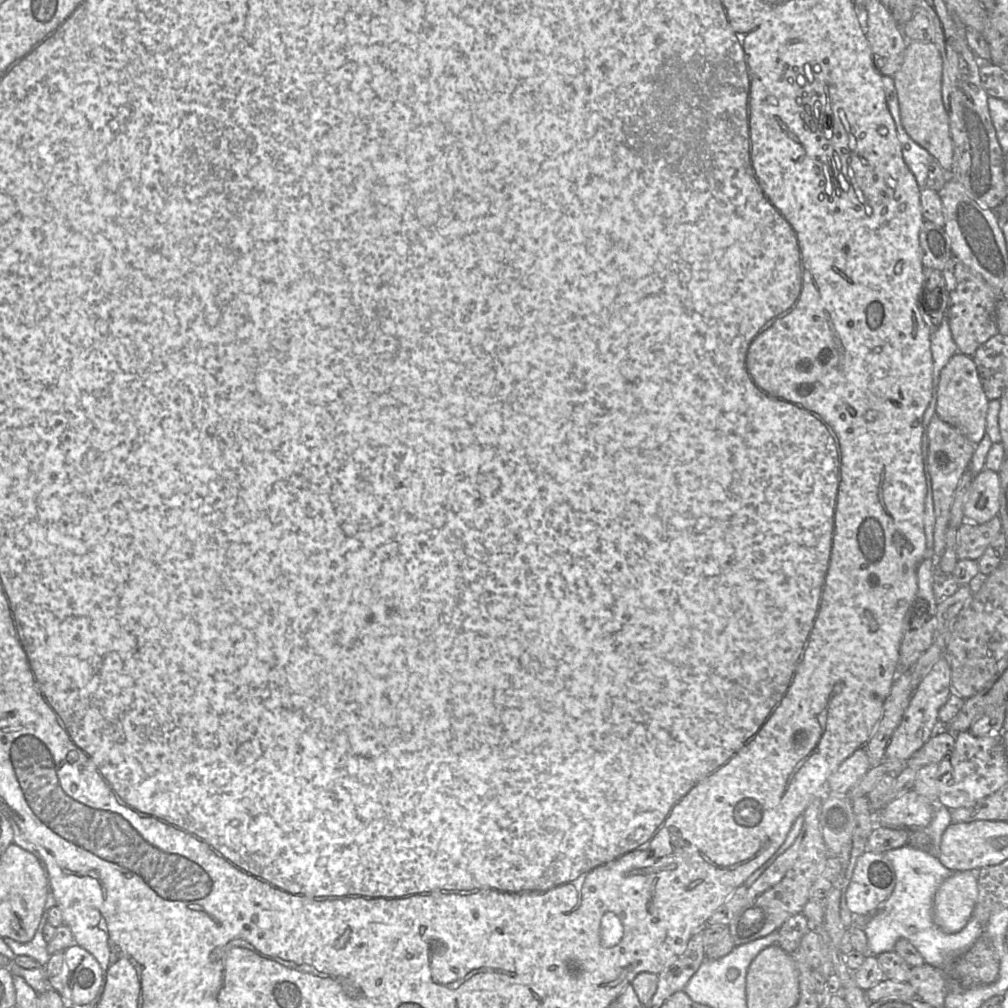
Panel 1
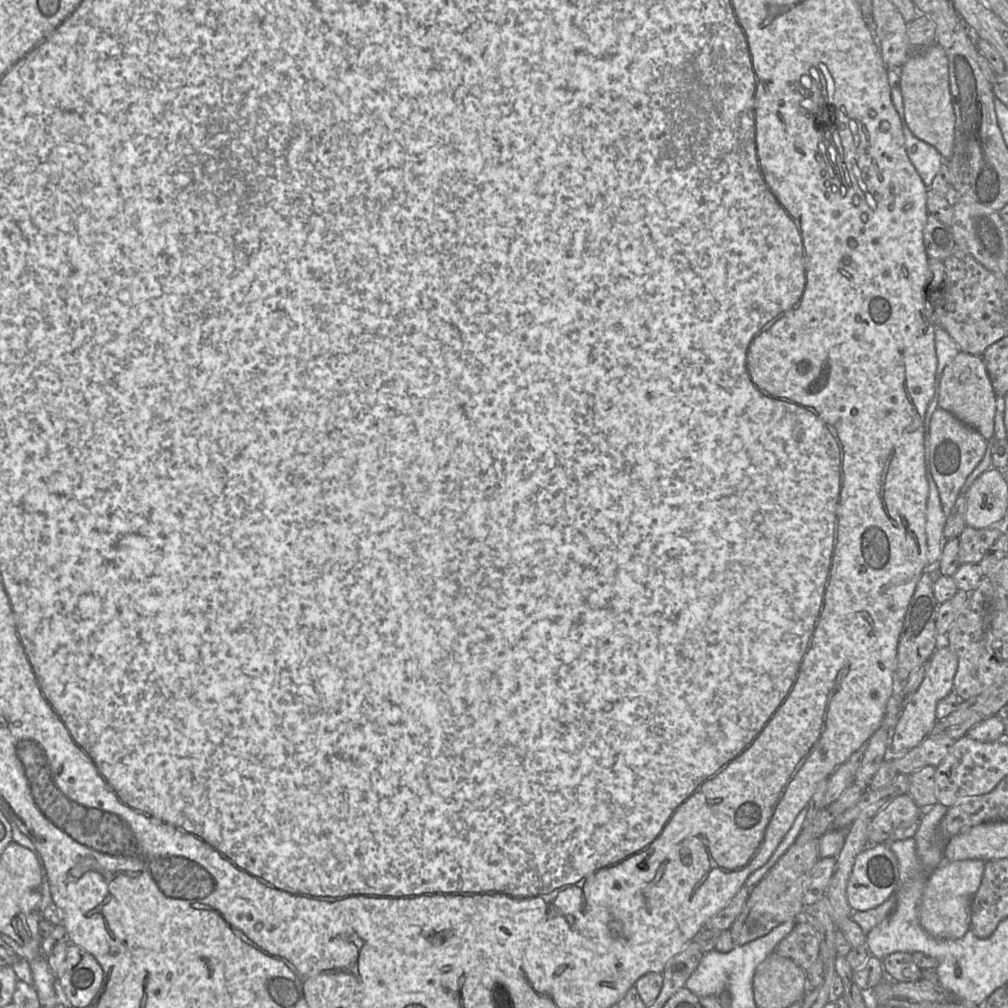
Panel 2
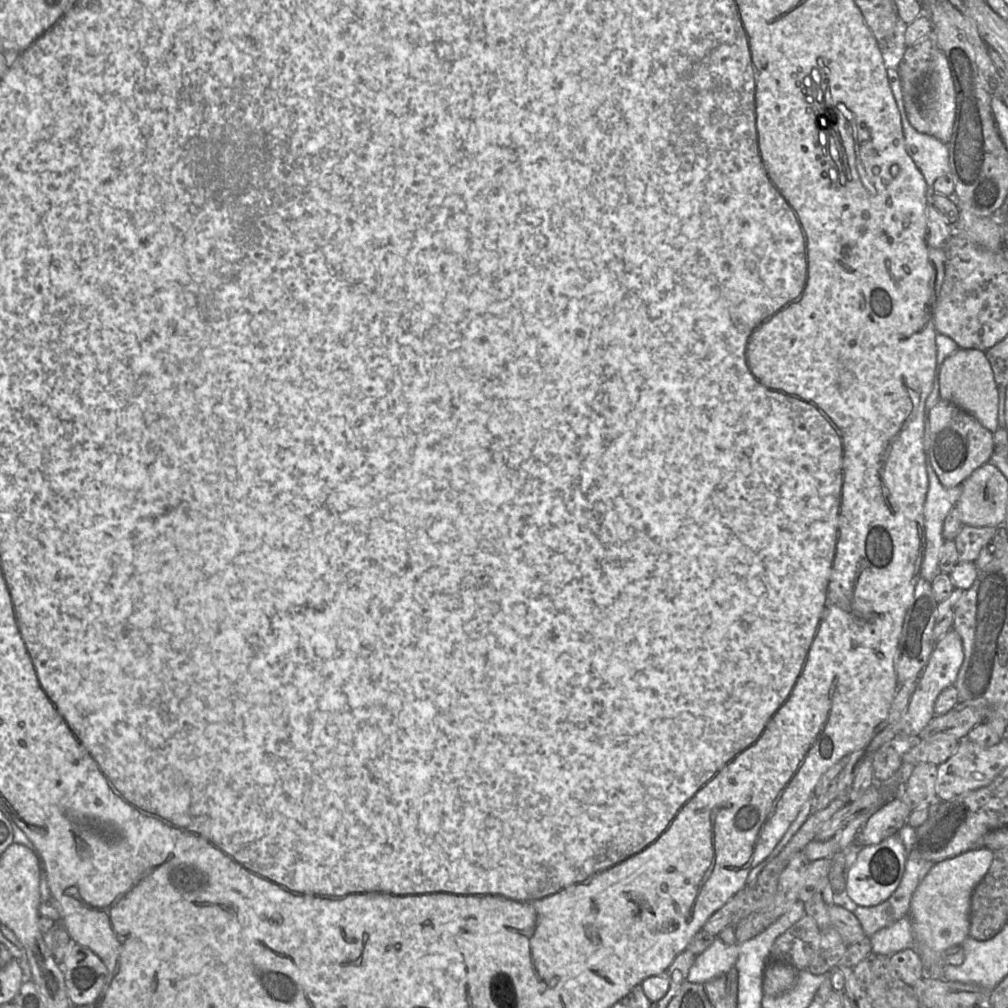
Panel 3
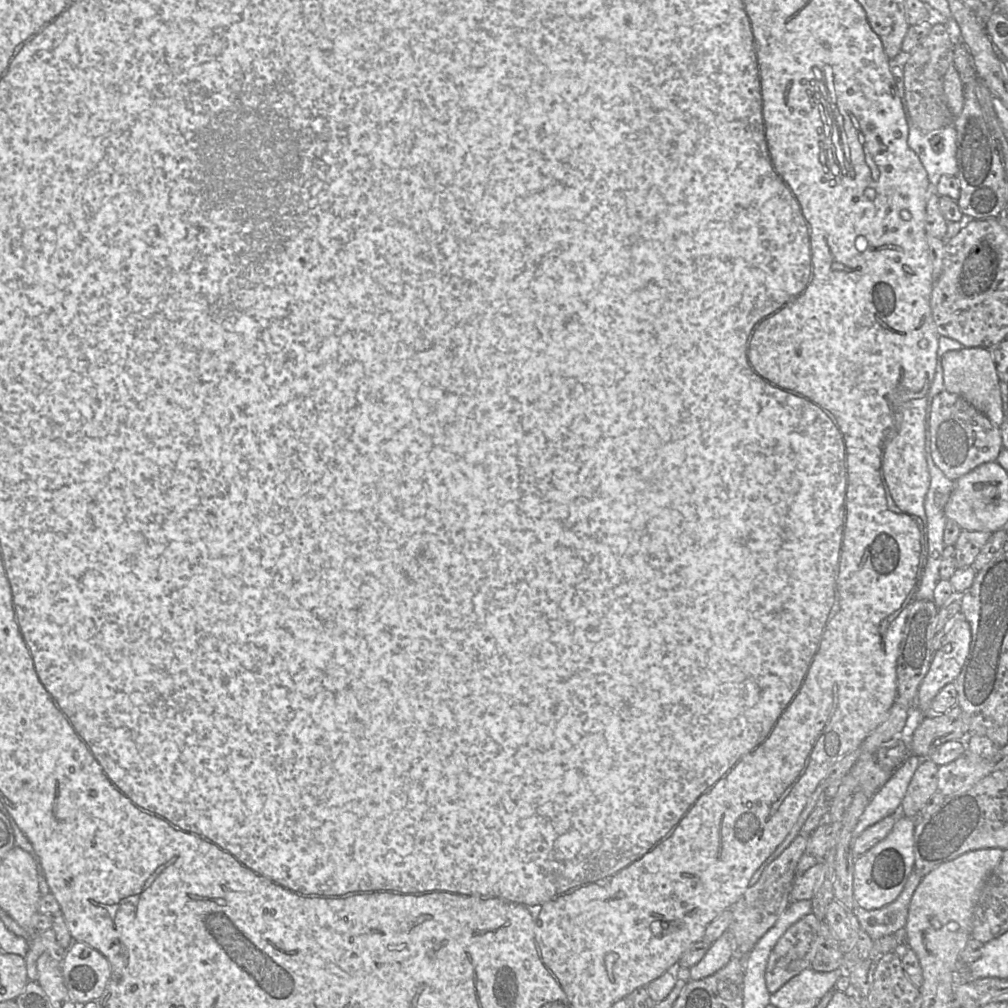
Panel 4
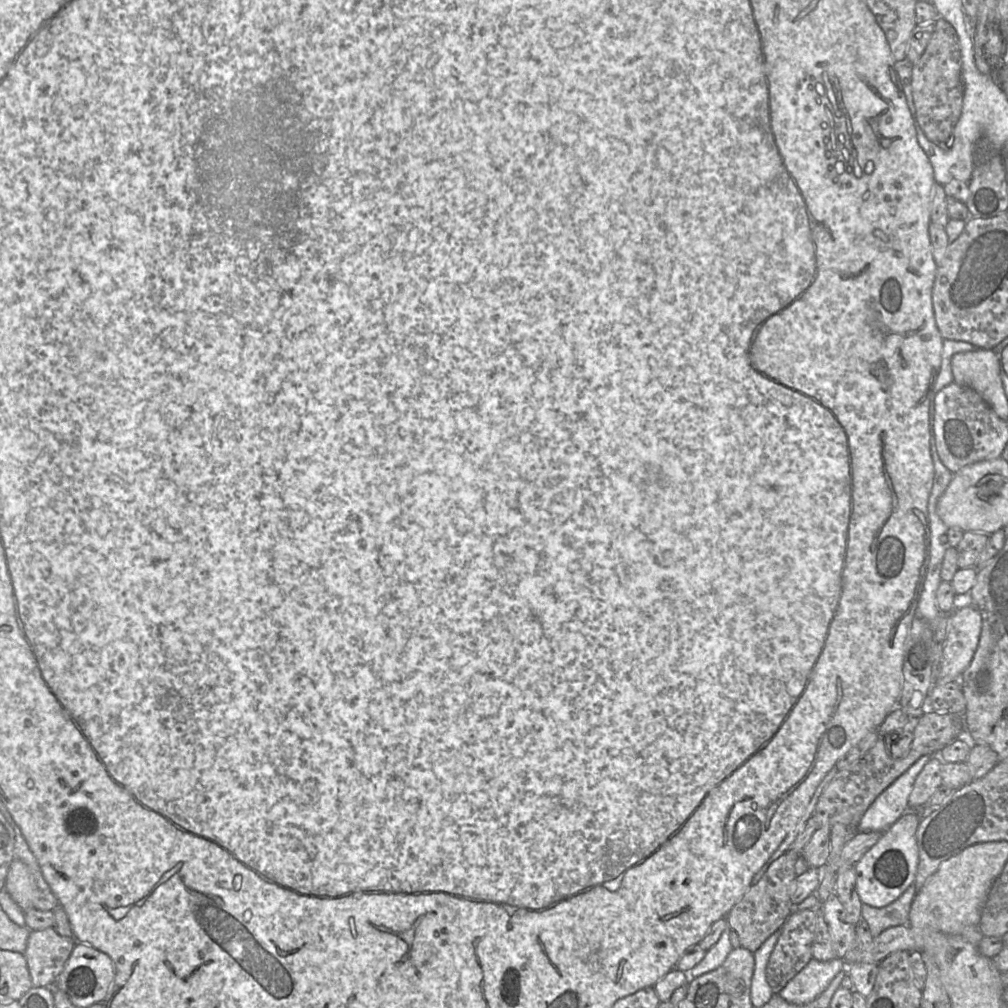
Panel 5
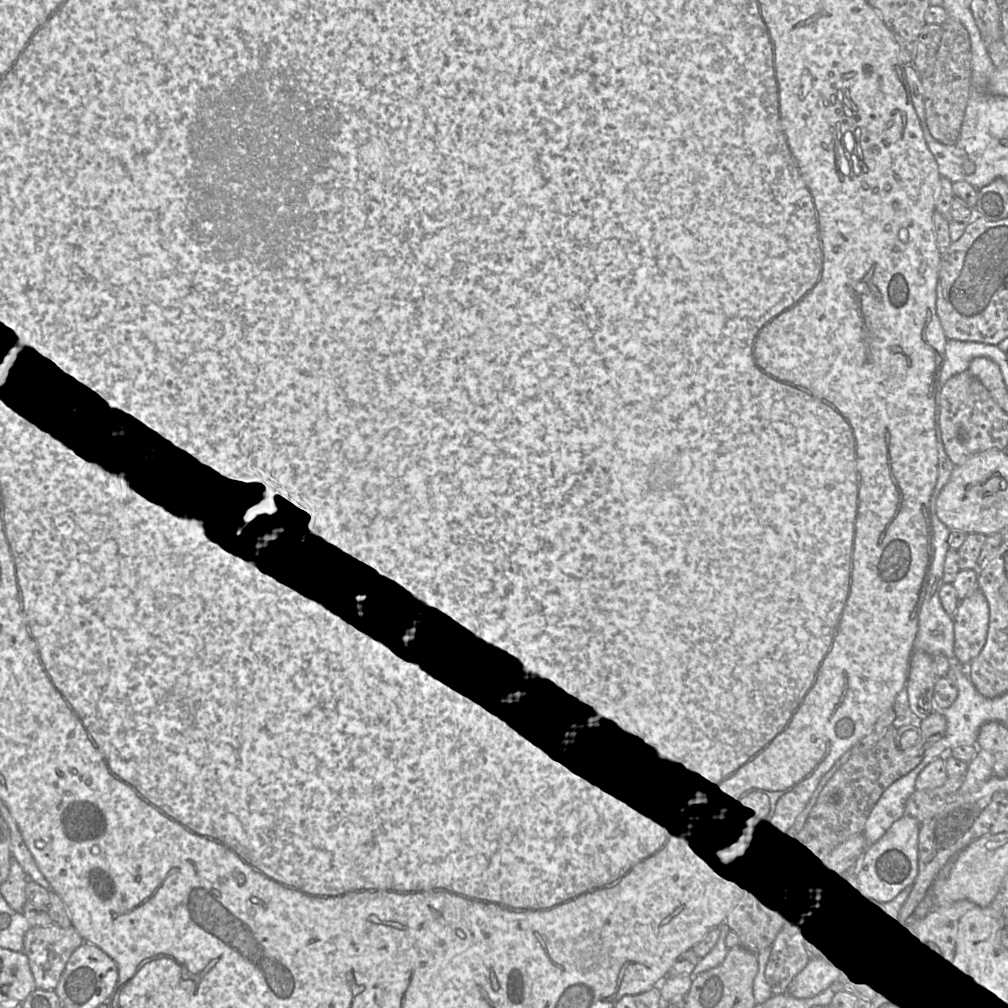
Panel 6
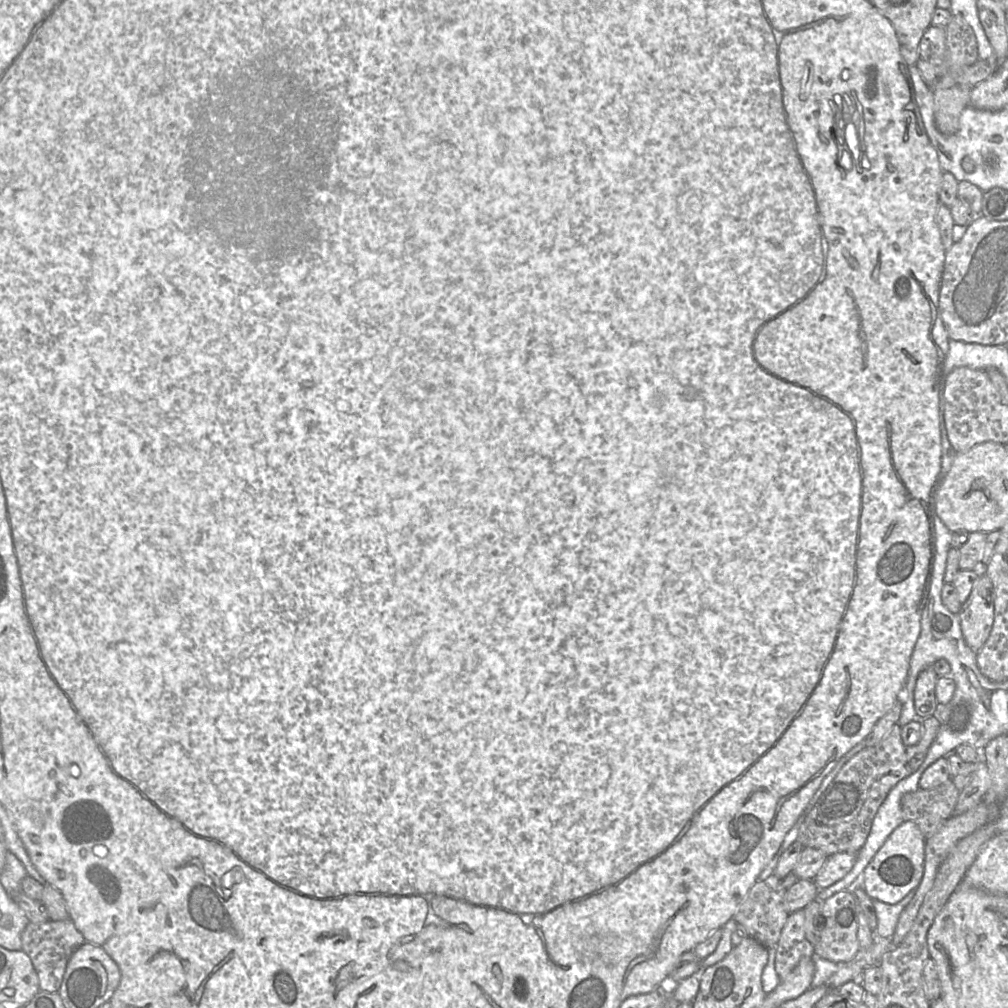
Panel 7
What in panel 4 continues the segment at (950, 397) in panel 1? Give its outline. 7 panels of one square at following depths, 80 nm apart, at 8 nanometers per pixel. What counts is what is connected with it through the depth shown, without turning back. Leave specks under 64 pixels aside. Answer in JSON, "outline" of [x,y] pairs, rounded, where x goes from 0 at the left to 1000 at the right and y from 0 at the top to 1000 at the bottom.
{"outline":[[[955,344],[939,349],[935,357],[938,387],[951,392],[990,424],[996,418],[992,377],[983,347],[975,344]]]}

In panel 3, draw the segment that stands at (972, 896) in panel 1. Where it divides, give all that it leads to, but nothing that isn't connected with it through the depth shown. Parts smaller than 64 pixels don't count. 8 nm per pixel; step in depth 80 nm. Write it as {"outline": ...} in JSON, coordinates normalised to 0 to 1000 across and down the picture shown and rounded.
{"outline":[[[971,841],[926,858],[908,883],[902,903],[908,941],[915,954],[915,970],[936,971],[937,945],[951,938],[962,926],[964,887],[984,856],[986,845]]]}

